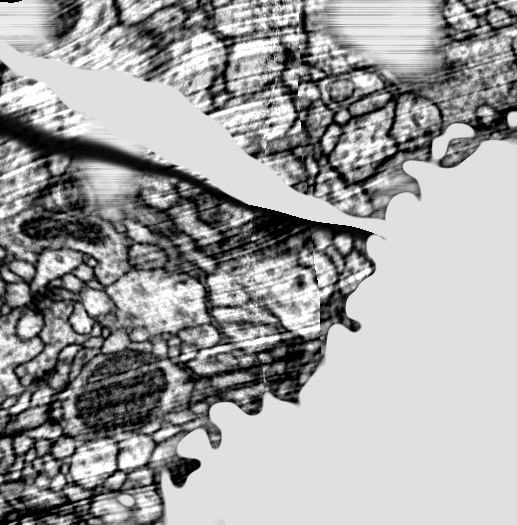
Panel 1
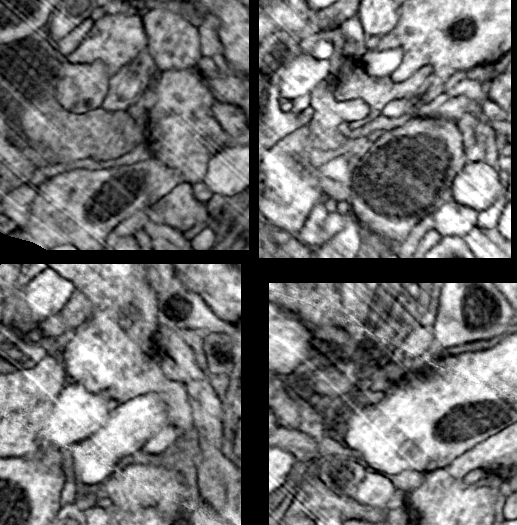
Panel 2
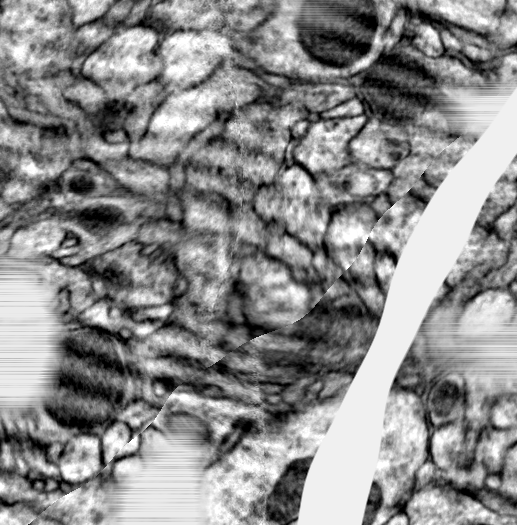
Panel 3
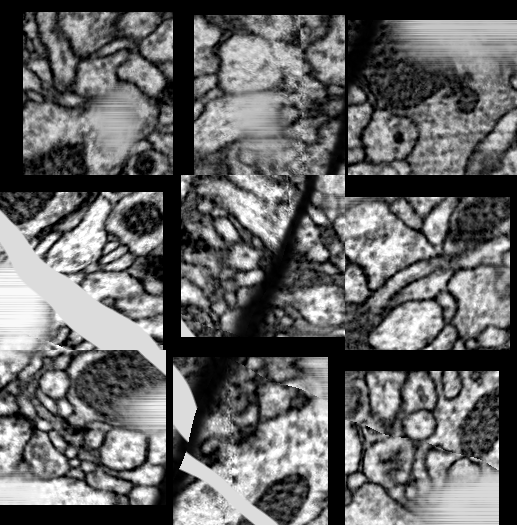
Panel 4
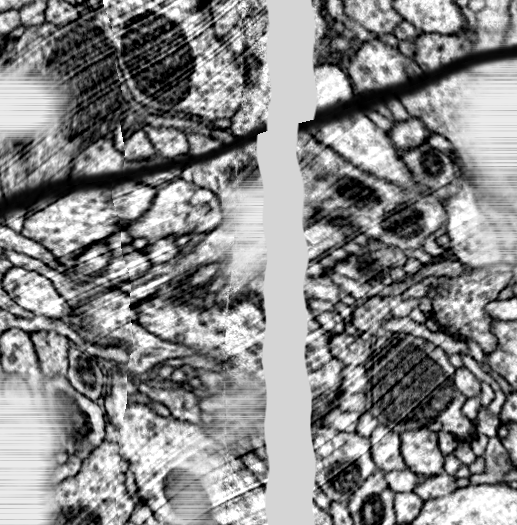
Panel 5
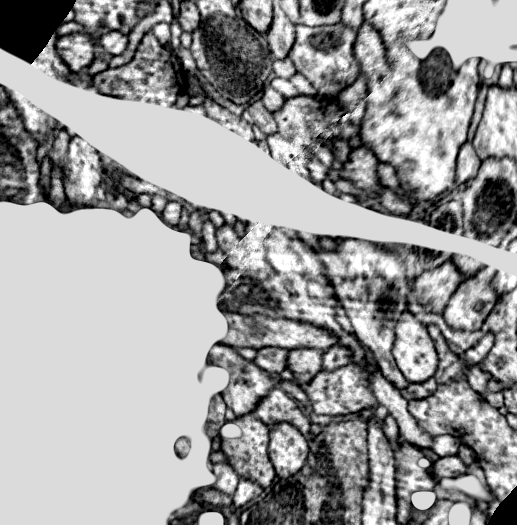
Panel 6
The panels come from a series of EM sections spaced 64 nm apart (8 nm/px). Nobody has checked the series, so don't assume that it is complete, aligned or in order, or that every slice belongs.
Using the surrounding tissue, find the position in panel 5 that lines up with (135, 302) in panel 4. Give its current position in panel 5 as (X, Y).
(413, 300)

